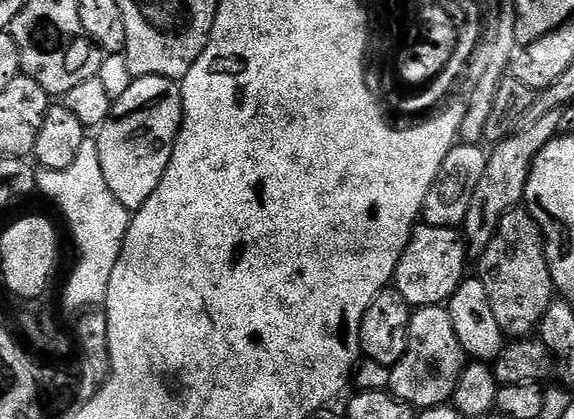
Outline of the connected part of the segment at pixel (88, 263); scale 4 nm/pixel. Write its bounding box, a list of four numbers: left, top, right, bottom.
[35,135,131,311]

